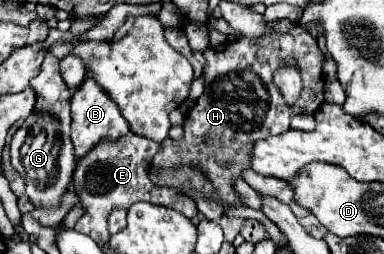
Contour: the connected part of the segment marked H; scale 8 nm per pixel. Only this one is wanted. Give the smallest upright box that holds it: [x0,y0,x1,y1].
[152,26,326,220]

